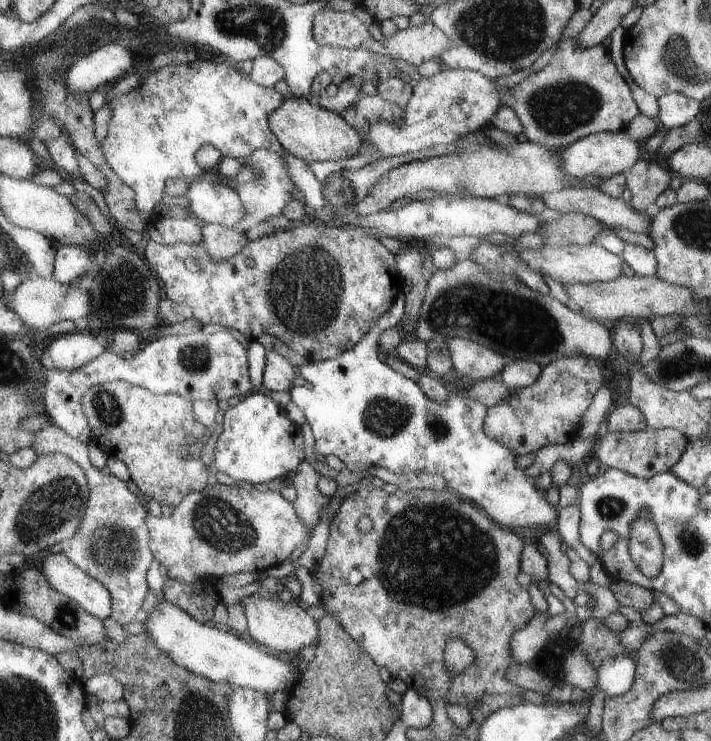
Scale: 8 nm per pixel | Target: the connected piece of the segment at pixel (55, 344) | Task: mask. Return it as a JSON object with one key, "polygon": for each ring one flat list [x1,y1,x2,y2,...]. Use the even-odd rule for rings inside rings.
{"polygon":[[71,332,63,336,55,336,55,340,47,346,47,356,51,366,59,372,79,370,93,358,97,358,105,348,97,344,95,334,91,332]]}

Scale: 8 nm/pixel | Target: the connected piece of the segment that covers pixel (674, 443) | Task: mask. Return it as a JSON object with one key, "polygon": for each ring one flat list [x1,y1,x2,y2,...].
{"polygon":[[645,428,641,432,603,430,601,436,597,436,591,458,595,458,603,470,621,470,635,478,649,480,655,474,669,472,679,462,681,454,685,454,685,446,687,446,685,434,681,434,679,430,669,430,669,428,663,428,663,430]]}

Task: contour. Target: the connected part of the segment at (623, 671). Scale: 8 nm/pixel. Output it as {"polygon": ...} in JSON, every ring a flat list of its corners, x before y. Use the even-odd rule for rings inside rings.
{"polygon":[[613,656,605,658,597,668,597,686,589,696,623,696,635,680,635,660,633,656]]}

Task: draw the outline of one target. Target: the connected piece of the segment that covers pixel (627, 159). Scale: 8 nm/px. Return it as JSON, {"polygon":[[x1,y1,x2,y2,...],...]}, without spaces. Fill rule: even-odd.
{"polygon":[[601,132,601,134,589,134,577,142,573,142,569,148,559,152,561,158,561,172,565,176,571,176,573,180,583,178,597,178,597,180,609,180,617,174,629,172,629,168,639,158,639,142,627,138,625,132]]}

